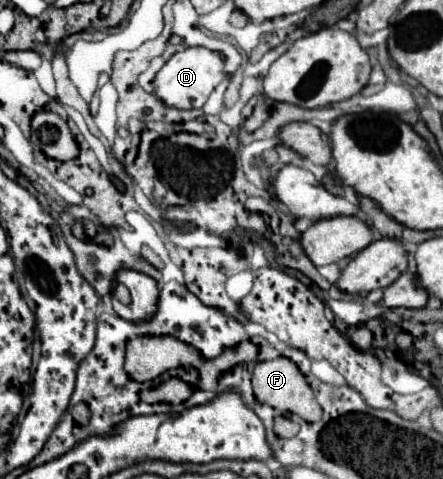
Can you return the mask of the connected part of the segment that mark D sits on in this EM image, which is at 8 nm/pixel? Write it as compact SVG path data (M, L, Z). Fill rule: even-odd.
M185 48L181 52L175 52L165 66L157 72L155 84L157 84L157 98L161 98L167 106L175 108L201 108L209 94L225 80L225 62L221 52L209 50L209 48Z

